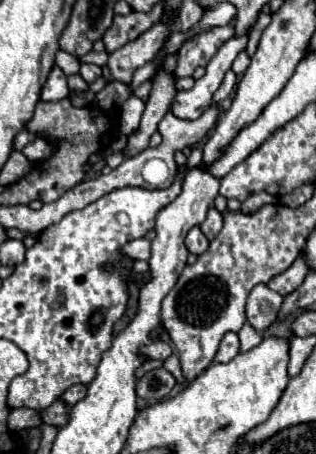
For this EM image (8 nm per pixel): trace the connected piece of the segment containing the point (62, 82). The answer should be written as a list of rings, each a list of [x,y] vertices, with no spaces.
[[[53,67],[53,71],[47,77],[47,83],[41,89],[41,99],[43,101],[61,101],[67,95],[69,95],[67,77],[59,67]]]

